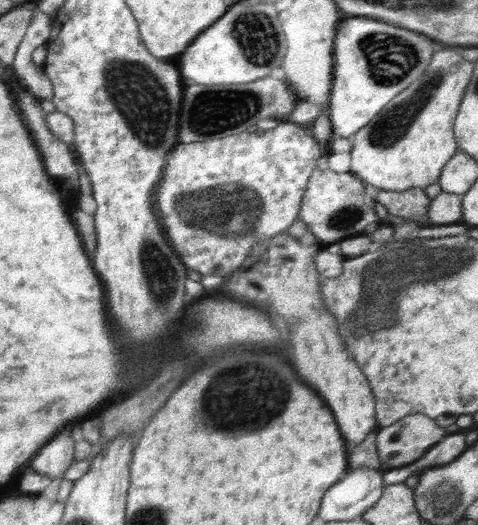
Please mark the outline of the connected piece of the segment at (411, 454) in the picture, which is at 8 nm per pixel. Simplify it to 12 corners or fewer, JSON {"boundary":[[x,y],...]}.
{"boundary":[[422,413],[380,427],[385,473],[412,464],[446,435]]}

